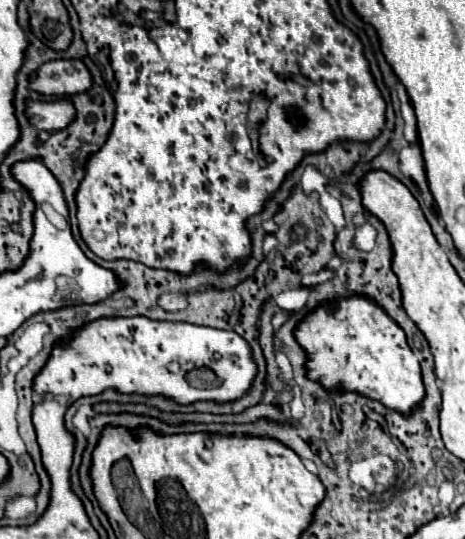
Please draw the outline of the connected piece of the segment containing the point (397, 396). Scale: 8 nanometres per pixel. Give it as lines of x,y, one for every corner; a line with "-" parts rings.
353,295
349,299
335,301
333,305
321,305
313,311
295,331
299,345
307,351
307,375
319,381
325,389
343,387
347,391
357,391
369,399
383,403
387,409
393,409
401,415
411,415
411,411
423,401
425,387
421,379
421,367
411,347
407,345
403,329
371,299
363,295

